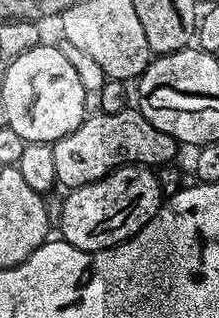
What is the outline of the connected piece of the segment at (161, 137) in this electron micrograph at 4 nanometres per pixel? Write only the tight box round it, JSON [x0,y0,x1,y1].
[51,107,180,191]

